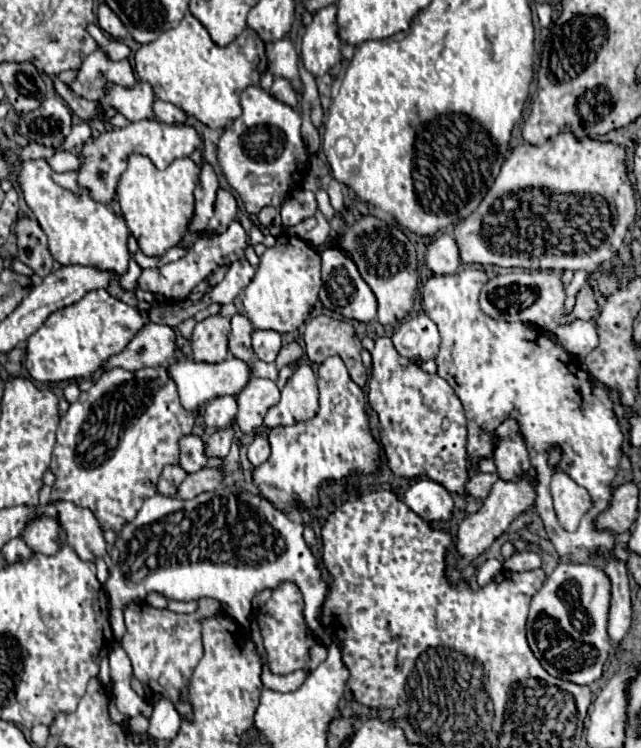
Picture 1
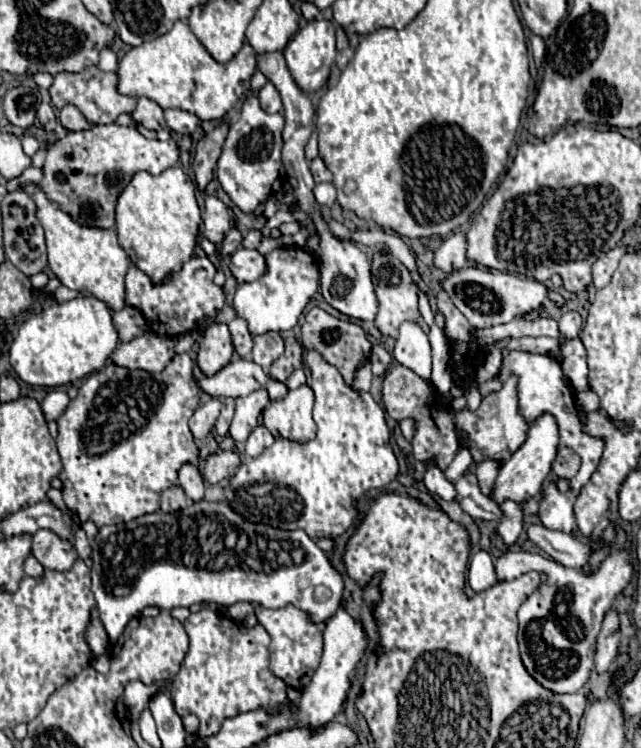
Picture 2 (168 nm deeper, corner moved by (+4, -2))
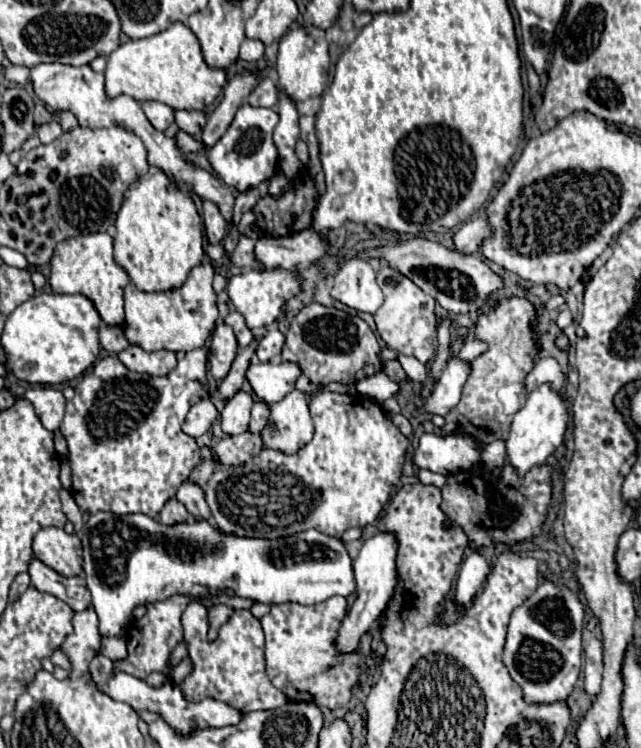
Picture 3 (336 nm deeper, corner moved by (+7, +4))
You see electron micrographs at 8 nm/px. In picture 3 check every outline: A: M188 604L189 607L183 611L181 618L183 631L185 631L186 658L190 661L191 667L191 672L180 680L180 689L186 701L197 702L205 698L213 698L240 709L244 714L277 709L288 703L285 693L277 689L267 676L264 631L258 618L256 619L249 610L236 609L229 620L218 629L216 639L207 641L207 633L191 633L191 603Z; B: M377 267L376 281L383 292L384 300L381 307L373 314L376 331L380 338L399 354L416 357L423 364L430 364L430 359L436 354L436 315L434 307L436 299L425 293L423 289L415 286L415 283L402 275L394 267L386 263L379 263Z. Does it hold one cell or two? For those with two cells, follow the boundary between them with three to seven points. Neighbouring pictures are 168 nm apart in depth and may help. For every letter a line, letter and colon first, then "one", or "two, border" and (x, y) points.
A: one
B: one

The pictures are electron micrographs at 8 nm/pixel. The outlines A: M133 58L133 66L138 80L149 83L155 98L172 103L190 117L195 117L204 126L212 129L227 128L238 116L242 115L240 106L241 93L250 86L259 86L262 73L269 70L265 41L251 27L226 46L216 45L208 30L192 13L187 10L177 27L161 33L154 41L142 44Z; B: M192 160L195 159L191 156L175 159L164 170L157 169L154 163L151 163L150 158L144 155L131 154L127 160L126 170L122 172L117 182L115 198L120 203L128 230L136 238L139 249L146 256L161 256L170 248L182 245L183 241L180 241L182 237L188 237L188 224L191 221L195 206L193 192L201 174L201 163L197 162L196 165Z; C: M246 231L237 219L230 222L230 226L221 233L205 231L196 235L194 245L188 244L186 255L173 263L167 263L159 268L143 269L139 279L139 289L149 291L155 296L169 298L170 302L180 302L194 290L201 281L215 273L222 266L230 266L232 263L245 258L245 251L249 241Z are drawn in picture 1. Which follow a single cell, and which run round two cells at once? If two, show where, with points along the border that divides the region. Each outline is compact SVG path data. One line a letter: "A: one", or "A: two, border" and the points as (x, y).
A: one
B: one
C: one

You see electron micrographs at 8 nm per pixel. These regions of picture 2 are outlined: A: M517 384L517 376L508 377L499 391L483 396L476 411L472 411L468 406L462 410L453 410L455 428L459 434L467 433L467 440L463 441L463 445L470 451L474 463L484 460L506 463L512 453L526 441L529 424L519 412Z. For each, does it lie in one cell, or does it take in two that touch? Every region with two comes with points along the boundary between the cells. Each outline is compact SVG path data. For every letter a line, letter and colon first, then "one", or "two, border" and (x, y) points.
A: one

